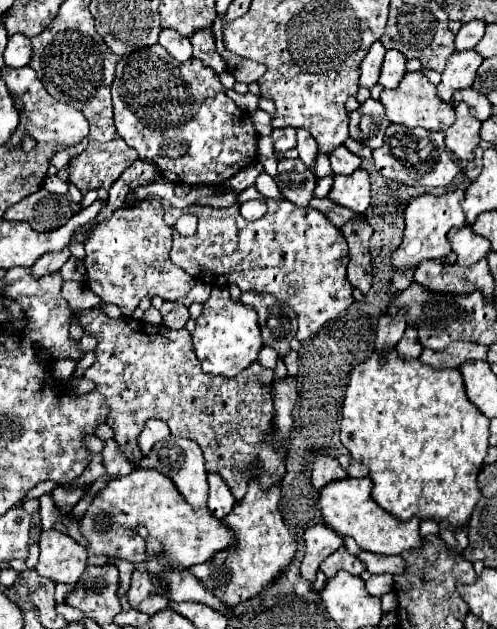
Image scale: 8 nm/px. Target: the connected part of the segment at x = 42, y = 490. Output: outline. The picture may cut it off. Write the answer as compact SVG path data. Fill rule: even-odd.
M50 480L40 482L36 487L30 490L25 498L23 499L23 503L30 499L39 499L43 494L51 494L53 489L57 486L55 482Z

